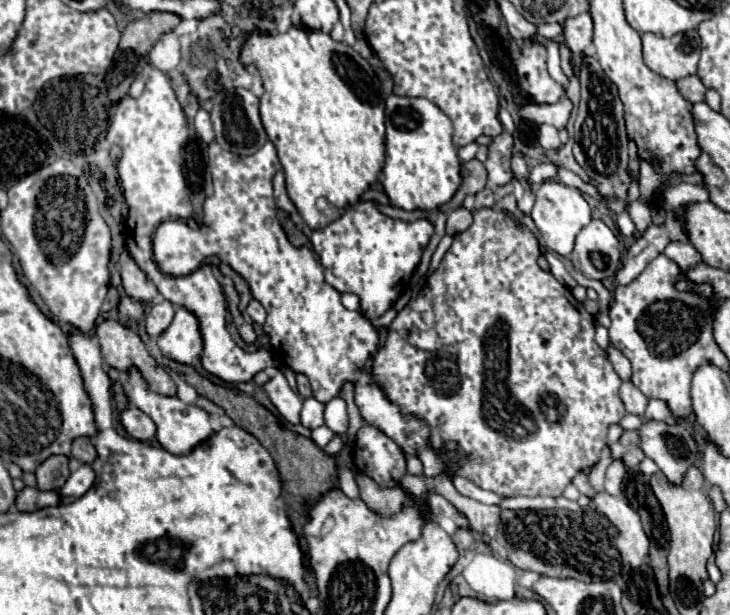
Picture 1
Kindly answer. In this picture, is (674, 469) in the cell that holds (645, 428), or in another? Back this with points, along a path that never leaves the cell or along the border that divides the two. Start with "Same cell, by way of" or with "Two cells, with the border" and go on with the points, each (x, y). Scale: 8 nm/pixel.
Same cell, by way of (647, 443)

